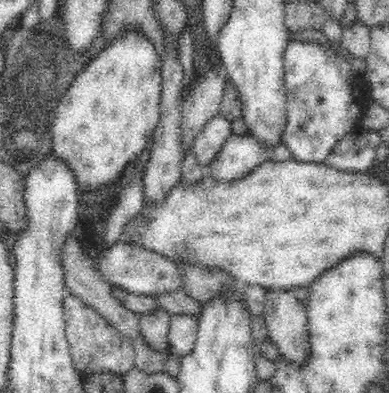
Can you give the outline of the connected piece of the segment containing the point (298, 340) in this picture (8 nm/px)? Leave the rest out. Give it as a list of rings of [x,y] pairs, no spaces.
[[[266,290],[264,302],[264,322],[268,328],[268,338],[278,348],[284,362],[292,364],[294,368],[304,368],[312,356],[312,342],[308,332],[308,310],[306,306],[294,296],[292,290]]]

